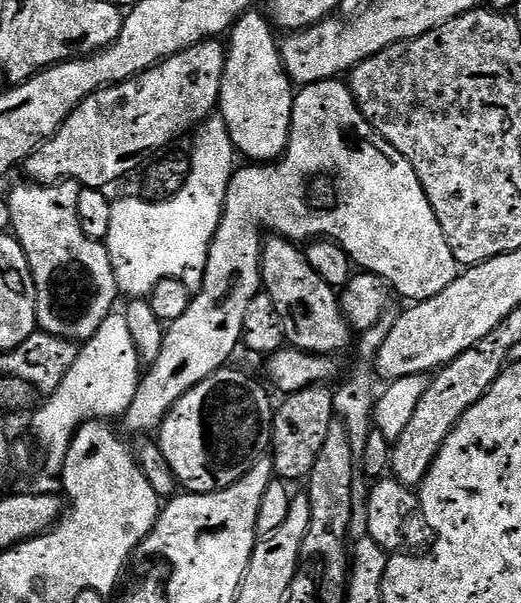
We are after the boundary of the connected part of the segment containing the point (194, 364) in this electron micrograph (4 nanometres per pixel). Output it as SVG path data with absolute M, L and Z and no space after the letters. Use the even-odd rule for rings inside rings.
M344 79L320 80L314 84L304 85L293 98L293 121L289 127L289 141L284 154L276 162L249 162L244 166L246 168L239 169L237 173L234 171L230 175L223 214L219 226L215 230L215 238L209 247L209 257L201 287L196 289L191 306L187 306L187 311L179 318L175 318L173 324L166 327L163 350L159 354L159 358L155 358L155 362L144 369L137 393L133 395L131 406L125 411L123 423L133 432L141 432L137 434L156 433L167 418L169 411L173 409L173 404L179 402L179 398L183 398L183 394L187 394L192 388L199 386L199 382L203 382L203 378L215 374L220 368L226 367L232 361L229 359L232 358L233 351L239 348L241 344L243 318L247 314L247 302L251 302L251 298L255 298L263 288L261 282L261 246L263 243L261 228L270 228L268 231L272 235L282 236L284 240L294 242L302 242L301 240L312 242L322 238L333 240L341 246L341 249L345 251L358 269L373 272L376 276L383 277L396 295L398 292L399 295L406 296L406 301L409 302L435 298L435 294L447 290L447 286L451 286L451 282L455 282L455 278L459 275L459 265L455 254L451 254L451 246L447 246L447 238L443 238L443 226L439 226L439 218L435 218L435 210L431 210L431 202L427 202L427 194L423 190L411 162L407 162L407 158L403 158L403 154L399 154L399 150L395 150L395 146L391 146L391 142L383 139L369 125L367 118L363 118L363 114L353 97L353 91L349 89L349 85Z

